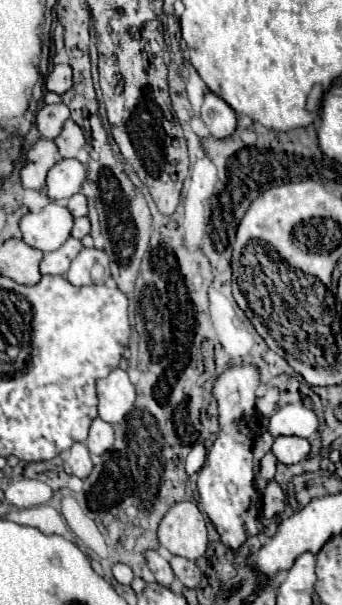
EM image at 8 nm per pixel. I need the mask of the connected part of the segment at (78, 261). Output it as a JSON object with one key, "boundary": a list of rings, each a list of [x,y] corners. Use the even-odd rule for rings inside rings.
{"boundary":[[[83,249],[71,261],[71,269],[67,273],[67,279],[75,287],[83,287],[83,285],[101,283],[107,277],[107,271],[109,271],[109,257],[105,255],[105,251]],[[95,269],[99,269],[99,271],[95,273]]]}

